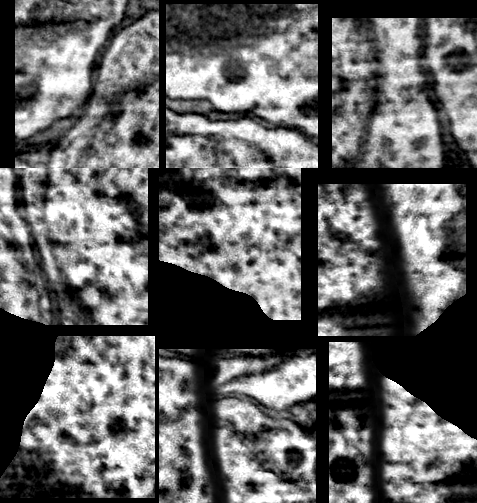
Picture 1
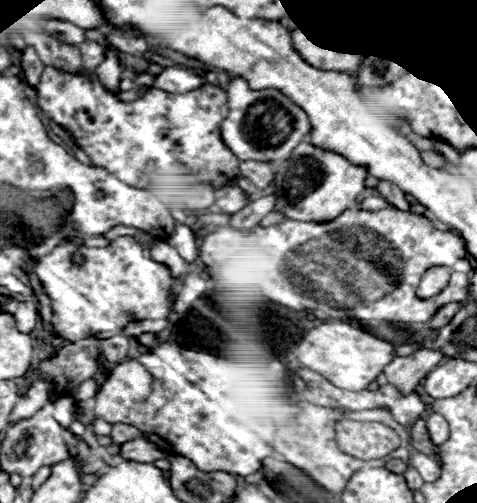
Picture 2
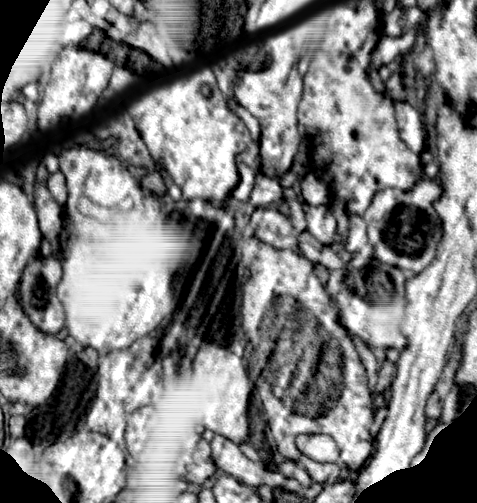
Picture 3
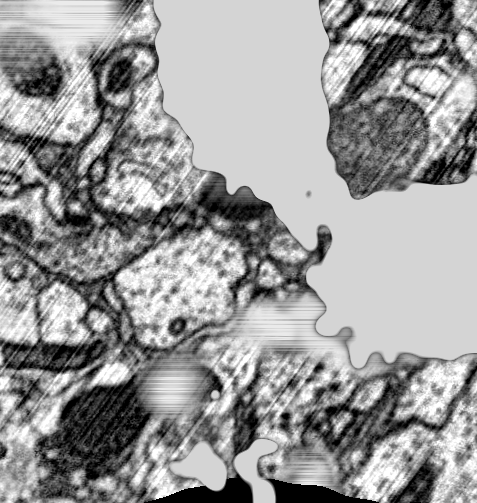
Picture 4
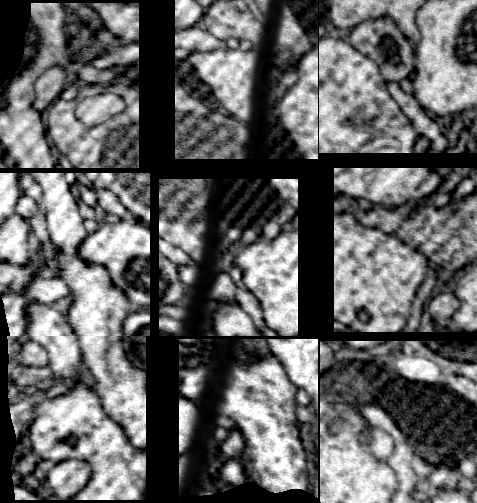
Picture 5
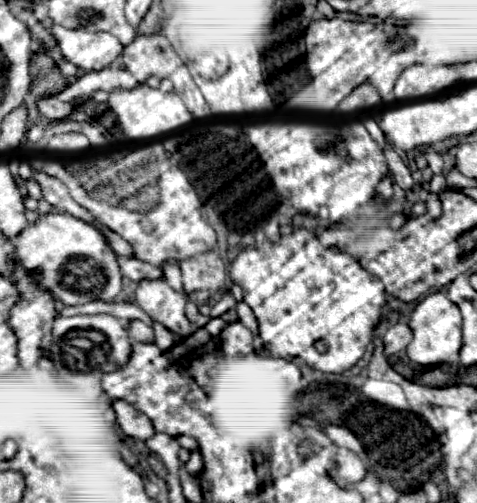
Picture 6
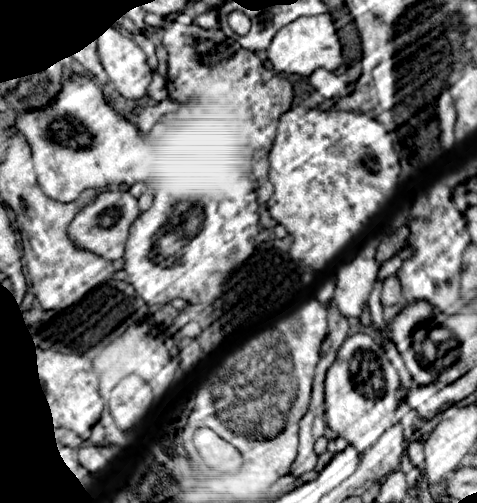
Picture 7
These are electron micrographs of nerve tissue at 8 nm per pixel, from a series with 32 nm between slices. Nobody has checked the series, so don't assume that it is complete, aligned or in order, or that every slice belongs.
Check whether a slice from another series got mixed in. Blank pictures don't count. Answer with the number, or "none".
1

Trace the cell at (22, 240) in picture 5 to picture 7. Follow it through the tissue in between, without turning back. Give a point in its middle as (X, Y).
(394, 489)

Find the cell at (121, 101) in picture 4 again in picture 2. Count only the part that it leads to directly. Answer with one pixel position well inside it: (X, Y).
(196, 488)

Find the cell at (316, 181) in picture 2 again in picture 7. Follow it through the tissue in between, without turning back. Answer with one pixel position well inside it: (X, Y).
(361, 393)

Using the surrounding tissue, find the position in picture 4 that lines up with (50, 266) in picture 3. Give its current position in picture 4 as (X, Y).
(116, 102)

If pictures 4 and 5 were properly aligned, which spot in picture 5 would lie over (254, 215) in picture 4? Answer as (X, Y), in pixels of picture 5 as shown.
(237, 225)

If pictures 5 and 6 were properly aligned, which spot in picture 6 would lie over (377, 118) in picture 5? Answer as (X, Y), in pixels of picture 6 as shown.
(349, 142)

